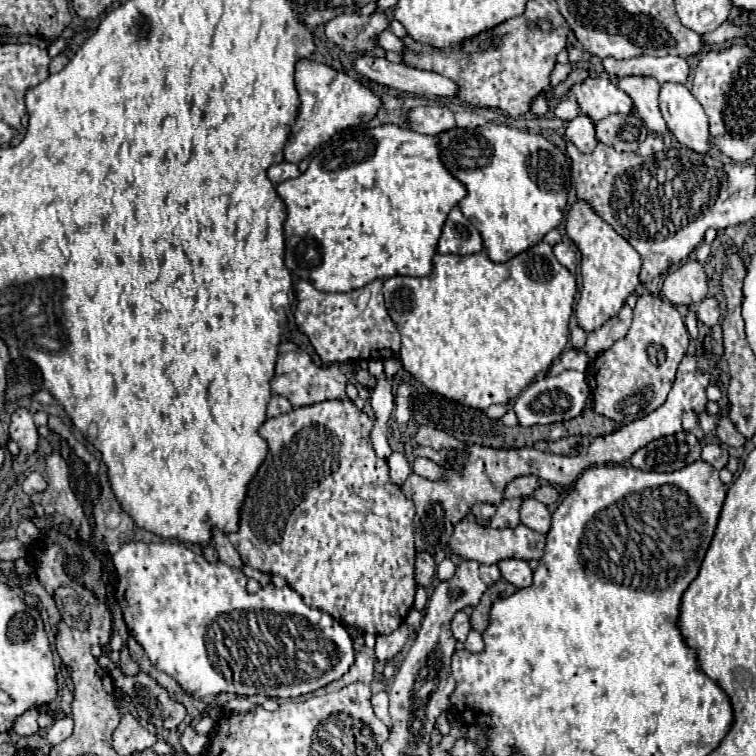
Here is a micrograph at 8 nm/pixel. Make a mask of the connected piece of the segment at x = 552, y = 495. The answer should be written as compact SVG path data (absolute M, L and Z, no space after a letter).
M541 486L541 488L537 488L537 492L533 494L533 498L549 506L549 504L555 504L555 502L559 500L559 494L557 494L557 490L551 488L551 486Z

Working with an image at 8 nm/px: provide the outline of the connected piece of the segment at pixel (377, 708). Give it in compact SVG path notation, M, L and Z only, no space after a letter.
M383 690L383 692L375 694L375 696L371 696L371 704L373 704L375 716L377 716L383 724L387 724L387 728L391 730L391 722L389 722L389 696L387 696L387 692Z

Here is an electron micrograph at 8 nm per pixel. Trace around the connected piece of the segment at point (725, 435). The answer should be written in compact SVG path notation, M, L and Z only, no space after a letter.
M721 416L719 424L717 424L717 438L733 448L741 448L745 444L745 436L741 436L741 432L737 432L735 424L729 420L729 416Z

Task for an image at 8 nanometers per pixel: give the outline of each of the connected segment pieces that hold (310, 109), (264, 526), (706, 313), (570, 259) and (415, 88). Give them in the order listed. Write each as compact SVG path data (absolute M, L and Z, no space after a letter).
M299 60L295 68L295 84L299 92L299 114L291 128L291 136L285 144L285 160L301 162L307 158L317 146L327 142L335 132L359 126L361 122L369 122L375 118L379 108L383 106L381 98L375 96L369 88L365 88L359 80L339 72L327 64L319 64L313 60Z
M327 400L321 404L305 406L291 410L283 416L269 418L263 422L259 428L259 436L267 440L269 452L267 458L263 460L261 468L253 476L247 488L247 496L241 504L239 510L239 530L227 534L235 550L239 552L243 564L249 564L251 568L265 572L265 574L279 574L287 580L287 584L305 600L307 606L319 608L327 614L331 614L335 620L339 620L343 626L355 626L363 632L371 634L391 634L399 628L399 624L407 618L409 610L413 608L413 598L415 598L415 576L413 576L413 564L415 564L415 544L413 544L413 516L415 516L415 506L405 494L401 492L399 486L393 486L389 480L389 466L385 460L377 458L369 440L369 432L373 428L373 422L367 414L363 414L351 400Z
M707 296L699 306L697 306L697 320L703 322L707 328L715 326L719 322L719 306L717 306L717 300Z
M559 242L559 244L553 246L553 252L555 252L557 260L559 260L567 270L575 272L575 268L577 268L577 252L575 252L575 248L573 248L571 244Z
M363 54L355 60L357 72L377 84L397 88L401 92L417 94L417 96L437 96L437 98L455 98L459 88L453 80L419 68L411 68L407 64L393 64L383 56Z

